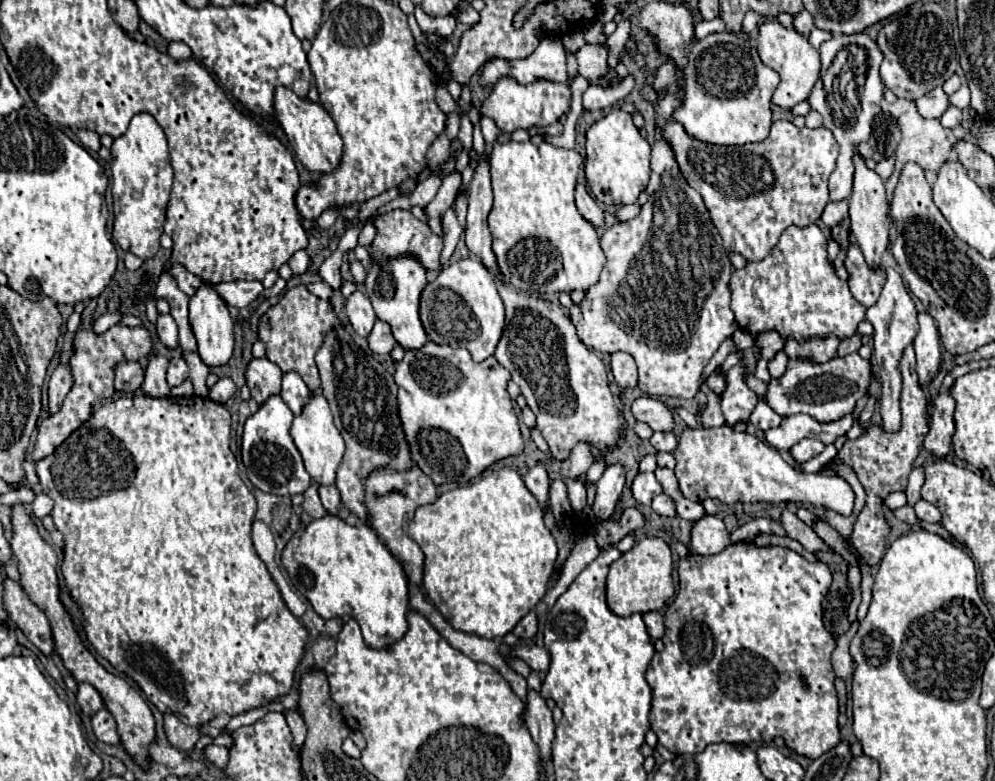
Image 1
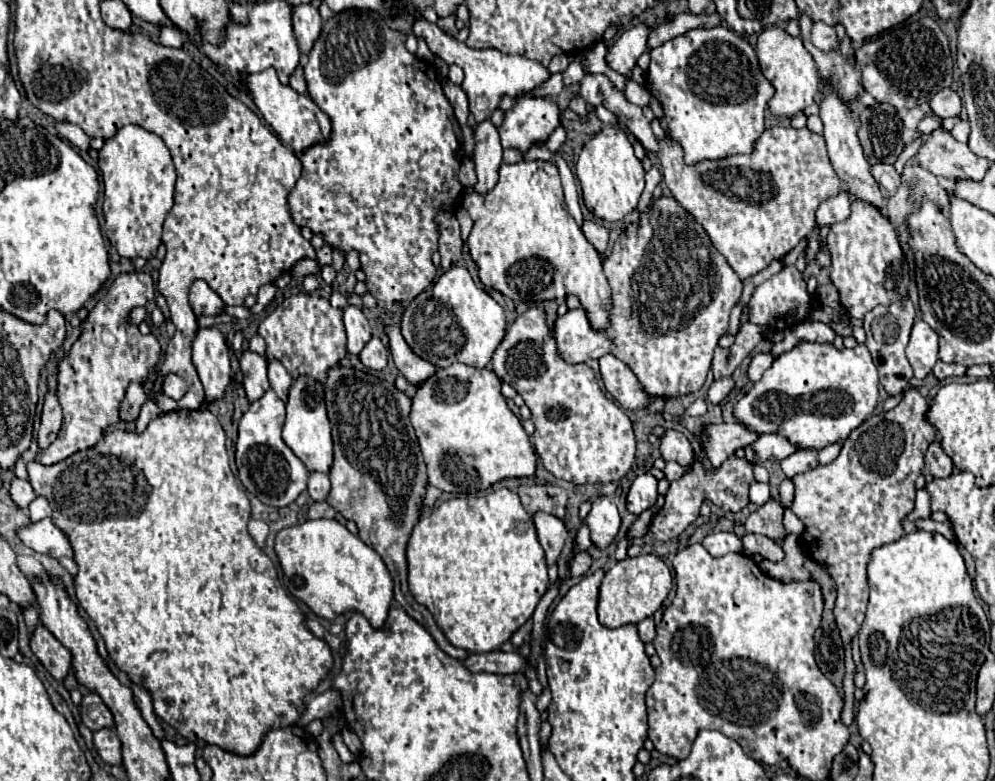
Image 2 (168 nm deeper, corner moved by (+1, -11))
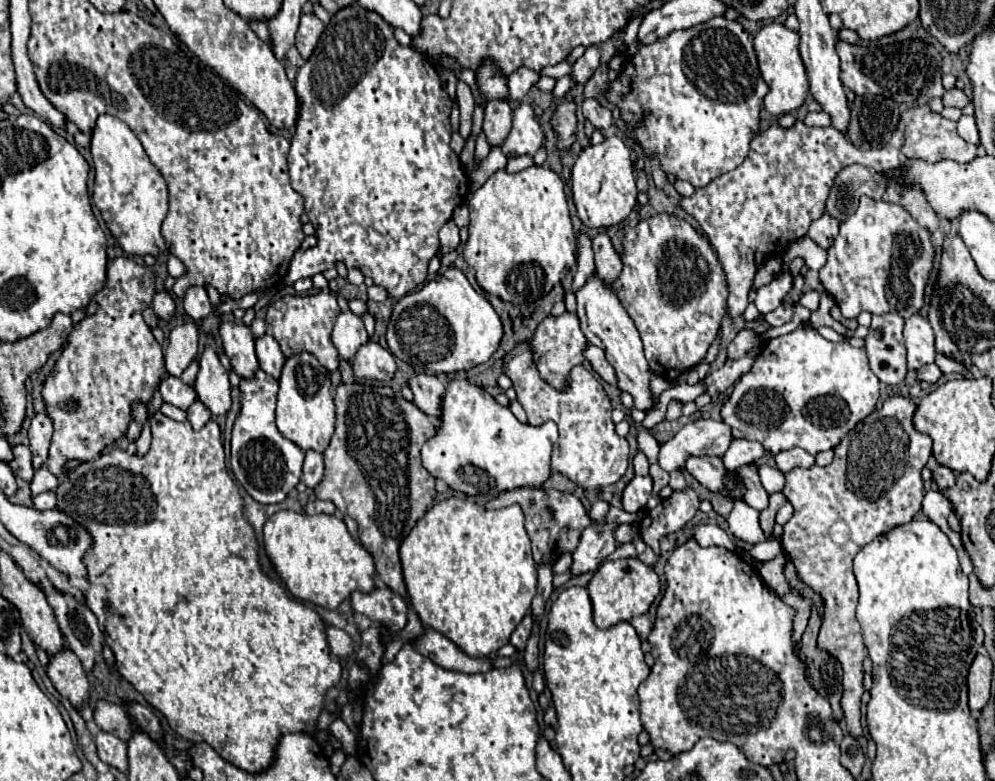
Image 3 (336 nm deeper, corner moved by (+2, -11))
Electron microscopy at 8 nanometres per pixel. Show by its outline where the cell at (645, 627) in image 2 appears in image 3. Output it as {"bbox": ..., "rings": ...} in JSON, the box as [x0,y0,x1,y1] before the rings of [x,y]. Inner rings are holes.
{"bbox":[629,615,651,639],"rings":[[[647,615],[633,617],[629,623],[635,627],[635,631],[637,631],[637,635],[639,635],[641,639],[647,639],[647,637],[649,637],[649,633],[651,633],[651,621],[649,621]]]}

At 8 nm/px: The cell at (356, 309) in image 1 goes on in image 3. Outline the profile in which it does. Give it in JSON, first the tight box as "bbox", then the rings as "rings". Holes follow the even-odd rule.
{"bbox":[333,311,369,361],"rings":[[[351,311],[339,313],[333,327],[333,345],[337,347],[339,357],[345,361],[351,361],[357,349],[365,345],[367,341],[369,339],[367,339],[367,331],[363,327],[361,317]]]}

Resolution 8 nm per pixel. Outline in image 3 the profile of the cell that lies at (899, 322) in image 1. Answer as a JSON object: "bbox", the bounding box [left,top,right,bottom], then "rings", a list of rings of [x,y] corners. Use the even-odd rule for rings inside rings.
{"bbox":[865,315,907,385],"rings":[[[873,315],[869,335],[865,337],[871,371],[889,385],[901,383],[907,373],[903,325],[905,321],[899,315]]]}

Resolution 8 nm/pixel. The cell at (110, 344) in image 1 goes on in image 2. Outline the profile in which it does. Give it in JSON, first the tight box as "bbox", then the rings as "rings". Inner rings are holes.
{"bbox":[38,271,162,465],"rings":[[[132,271],[118,275],[110,285],[108,293],[96,301],[96,307],[88,315],[86,329],[58,367],[56,395],[62,403],[64,423],[56,441],[48,449],[40,451],[38,461],[42,465],[54,465],[76,451],[94,447],[102,431],[118,421],[118,407],[128,383],[144,383],[146,377],[154,371],[162,353],[158,339],[152,333],[142,335],[138,327],[124,321],[128,311],[146,305],[150,299],[154,299],[154,283],[150,275],[142,271]],[[102,337],[110,337],[110,341]]]}

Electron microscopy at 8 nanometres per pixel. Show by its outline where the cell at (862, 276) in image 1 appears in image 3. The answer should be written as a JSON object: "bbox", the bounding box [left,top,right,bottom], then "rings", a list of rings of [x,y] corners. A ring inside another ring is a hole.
{"bbox":[819,197,935,319],"rings":[[[863,197],[859,209],[841,223],[839,235],[827,251],[827,263],[819,271],[819,279],[825,291],[835,297],[843,317],[857,317],[861,311],[869,311],[873,315],[895,311],[907,319],[919,313],[925,303],[925,285],[929,281],[933,261],[935,247],[927,227],[921,227],[909,211],[897,203]],[[895,237],[903,241],[903,255],[901,245],[893,247]],[[901,259],[903,269],[897,267],[901,265]]]}

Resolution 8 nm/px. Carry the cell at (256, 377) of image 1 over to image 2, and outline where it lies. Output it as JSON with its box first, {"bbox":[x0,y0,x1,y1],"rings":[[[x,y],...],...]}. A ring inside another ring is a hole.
{"bbox":[240,351,268,403],"rings":[[[244,351],[240,357],[240,367],[244,373],[244,389],[250,403],[256,403],[268,389],[268,361],[252,351]]]}

